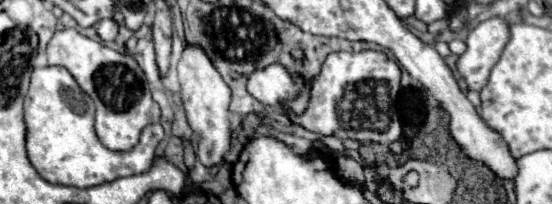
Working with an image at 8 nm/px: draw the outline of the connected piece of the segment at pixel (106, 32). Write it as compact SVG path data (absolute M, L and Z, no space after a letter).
M102 20L98 22L98 36L108 42L108 40L114 40L118 34L118 24L114 20Z

